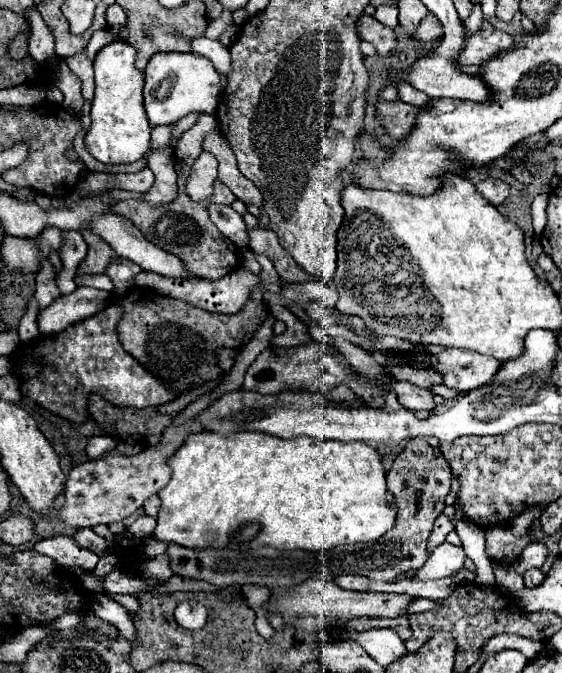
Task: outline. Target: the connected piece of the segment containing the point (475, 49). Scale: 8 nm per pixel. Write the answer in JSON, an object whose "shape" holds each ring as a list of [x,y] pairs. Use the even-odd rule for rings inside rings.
{"shape":[[[486,26],[486,28],[482,28],[476,34],[466,38],[464,48],[458,54],[456,62],[458,64],[482,64],[490,56],[496,56],[502,50],[506,50],[510,44],[512,44],[510,34],[496,30],[496,28],[492,32],[488,32],[488,26]]]}

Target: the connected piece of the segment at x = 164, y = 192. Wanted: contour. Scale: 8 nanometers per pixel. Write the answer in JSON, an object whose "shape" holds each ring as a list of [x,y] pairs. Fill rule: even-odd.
{"shape":[[[162,147],[152,149],[148,155],[148,167],[155,176],[155,183],[146,192],[143,201],[153,205],[172,202],[176,198],[176,170],[174,168],[174,149]]]}

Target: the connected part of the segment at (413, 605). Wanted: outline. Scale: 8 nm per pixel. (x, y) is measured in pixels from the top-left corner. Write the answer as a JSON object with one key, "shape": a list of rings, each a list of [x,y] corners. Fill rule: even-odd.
{"shape":[[[416,598],[414,602],[410,602],[410,606],[406,608],[406,614],[416,614],[416,612],[426,612],[426,610],[434,610],[436,602],[432,600],[420,600]]]}

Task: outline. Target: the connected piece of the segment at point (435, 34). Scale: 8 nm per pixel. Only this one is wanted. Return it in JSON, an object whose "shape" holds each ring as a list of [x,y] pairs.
{"shape":[[[428,14],[428,16],[420,22],[420,26],[418,26],[416,32],[412,34],[412,38],[418,40],[418,42],[432,42],[432,40],[442,38],[442,24],[440,24],[440,20],[438,20],[434,14]]]}

